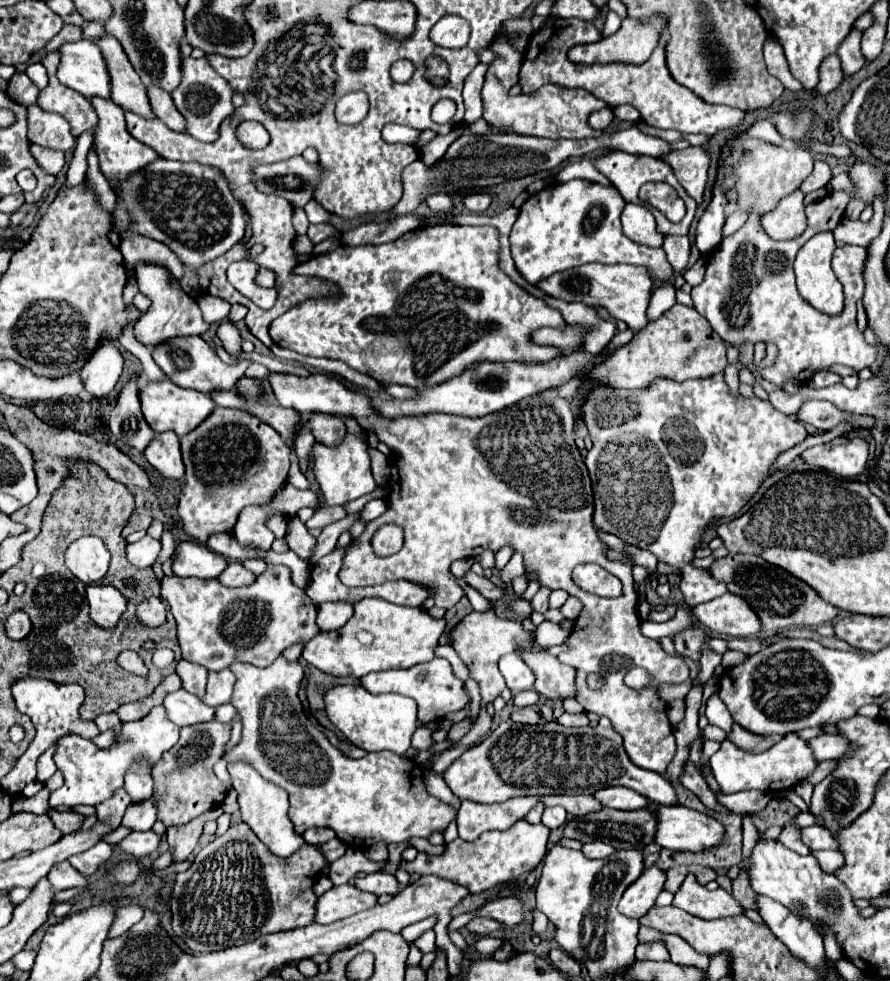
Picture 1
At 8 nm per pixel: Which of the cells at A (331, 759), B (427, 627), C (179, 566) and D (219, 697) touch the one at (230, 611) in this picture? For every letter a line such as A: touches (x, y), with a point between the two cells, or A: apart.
A: touches (252, 664)
B: touches (310, 638)
C: touches (193, 577)
D: touches (218, 670)

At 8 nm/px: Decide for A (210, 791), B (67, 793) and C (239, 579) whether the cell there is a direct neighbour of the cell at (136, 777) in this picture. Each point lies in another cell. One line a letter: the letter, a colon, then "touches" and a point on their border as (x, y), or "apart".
A: touches (153, 782)
B: touches (133, 765)
C: apart

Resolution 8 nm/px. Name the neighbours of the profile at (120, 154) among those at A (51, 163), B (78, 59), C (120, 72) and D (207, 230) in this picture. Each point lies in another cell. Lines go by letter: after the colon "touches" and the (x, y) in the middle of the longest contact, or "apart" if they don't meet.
A: apart
B: touches (100, 97)
C: touches (117, 104)
D: touches (134, 172)

